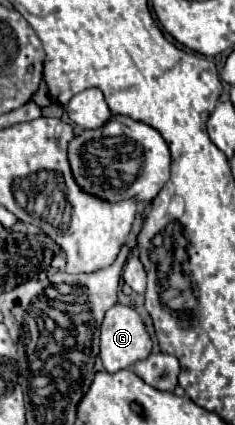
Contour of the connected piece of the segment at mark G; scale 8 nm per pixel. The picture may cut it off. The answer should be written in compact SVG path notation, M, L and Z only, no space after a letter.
M115 304L113 308L107 310L105 320L101 324L101 362L105 366L105 370L109 374L115 374L123 368L133 366L139 360L145 360L151 354L151 338L145 330L145 324L139 316L137 310L133 310L131 306L123 306L123 304Z

